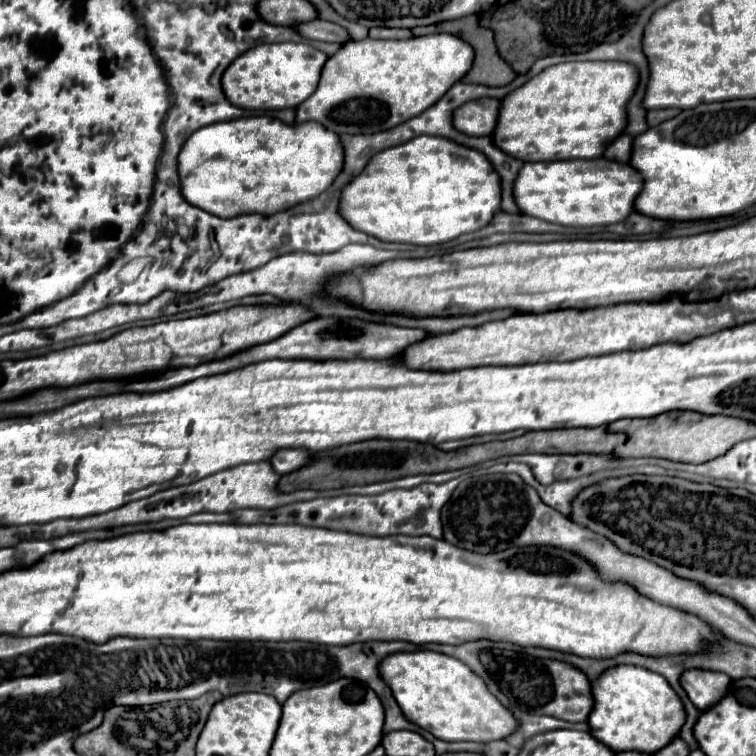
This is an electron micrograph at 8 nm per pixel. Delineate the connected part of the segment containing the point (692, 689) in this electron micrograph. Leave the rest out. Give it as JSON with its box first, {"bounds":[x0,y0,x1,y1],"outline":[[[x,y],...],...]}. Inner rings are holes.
{"bounds":[680,668,730,710],"outline":[[[692,668],[680,676],[680,684],[686,690],[688,698],[692,700],[692,704],[698,710],[706,710],[724,696],[730,678],[724,672]]]}

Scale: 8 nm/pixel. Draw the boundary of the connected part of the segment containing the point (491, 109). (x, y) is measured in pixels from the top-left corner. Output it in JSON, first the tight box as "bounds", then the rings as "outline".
{"bounds":[454,98,502,136],"outline":[[[480,98],[466,102],[454,114],[456,128],[470,136],[492,136],[498,124],[502,102],[498,98]]]}

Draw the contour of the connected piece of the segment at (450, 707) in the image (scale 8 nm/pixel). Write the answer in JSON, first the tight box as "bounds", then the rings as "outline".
{"bounds":[378,650,516,742],"outline":[[[430,650],[396,652],[378,664],[378,674],[392,690],[404,716],[440,740],[490,742],[506,738],[516,728],[514,716],[488,692],[486,684],[452,656]]]}

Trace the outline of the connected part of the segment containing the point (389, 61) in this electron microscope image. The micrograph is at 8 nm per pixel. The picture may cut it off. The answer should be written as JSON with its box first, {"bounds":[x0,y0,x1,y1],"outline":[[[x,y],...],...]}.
{"bounds":[296,34,474,134],"outline":[[[454,34],[408,40],[352,40],[328,58],[316,94],[296,108],[296,122],[320,122],[338,134],[372,134],[434,106],[474,64],[474,48]]]}

